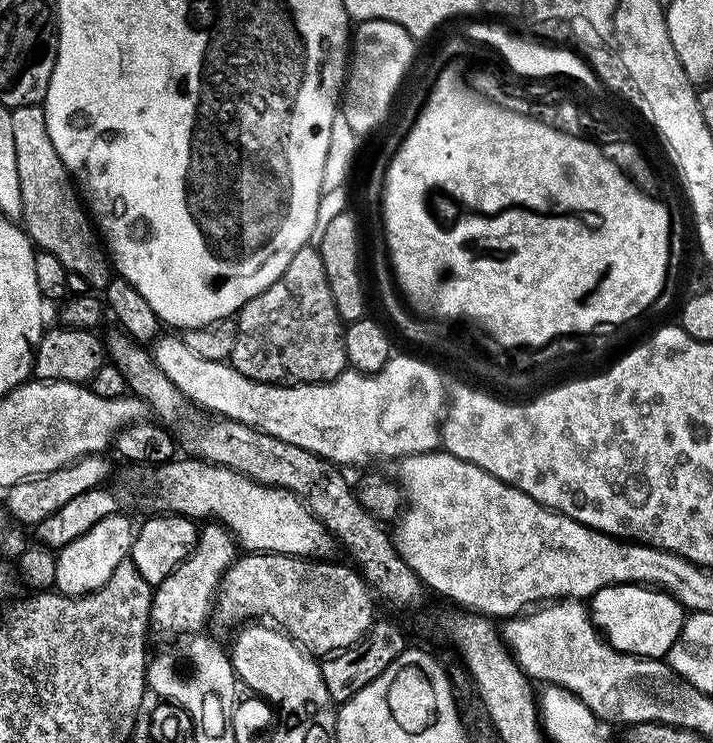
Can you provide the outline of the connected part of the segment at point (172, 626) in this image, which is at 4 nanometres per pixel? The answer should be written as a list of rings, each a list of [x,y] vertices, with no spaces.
[[[208,522],[199,529],[196,546],[192,553],[170,574],[170,578],[155,585],[152,593],[151,627],[165,632],[168,638],[176,638],[181,634],[196,634],[204,623],[209,623],[214,612],[216,594],[224,571],[232,565],[238,555],[238,545],[231,532],[222,524]]]

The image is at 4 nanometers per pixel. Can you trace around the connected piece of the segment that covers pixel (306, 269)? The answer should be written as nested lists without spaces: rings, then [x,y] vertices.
[[[305,246],[290,258],[290,266],[262,294],[250,298],[234,317],[236,337],[230,357],[233,368],[263,384],[325,384],[348,368],[344,345],[345,321],[341,320],[330,294],[326,266],[322,266],[319,247]]]

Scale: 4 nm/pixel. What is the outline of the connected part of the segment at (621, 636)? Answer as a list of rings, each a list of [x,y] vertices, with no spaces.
[[[611,584],[608,588],[599,588],[591,596],[590,615],[596,629],[608,641],[610,647],[631,656],[646,656],[650,660],[659,660],[667,657],[669,650],[674,646],[686,619],[686,609],[669,592],[662,592],[655,586]]]

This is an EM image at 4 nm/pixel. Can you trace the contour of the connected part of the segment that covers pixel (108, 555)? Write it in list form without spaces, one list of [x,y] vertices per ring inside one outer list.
[[[124,514],[107,516],[102,518],[102,522],[90,526],[90,530],[82,534],[82,538],[74,538],[74,542],[56,552],[58,574],[55,591],[64,596],[85,596],[86,593],[101,588],[110,578],[110,574],[114,574],[118,562],[129,559],[133,535],[134,524]]]

